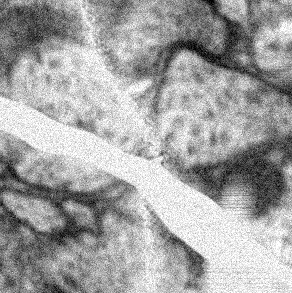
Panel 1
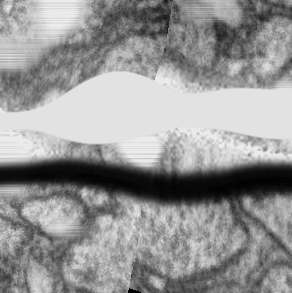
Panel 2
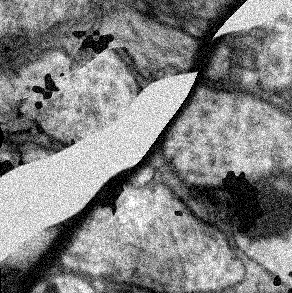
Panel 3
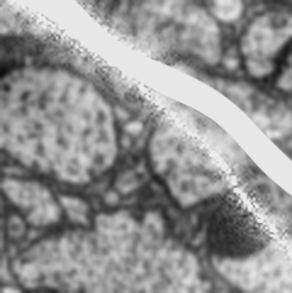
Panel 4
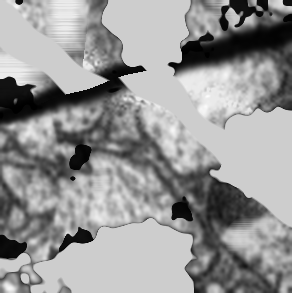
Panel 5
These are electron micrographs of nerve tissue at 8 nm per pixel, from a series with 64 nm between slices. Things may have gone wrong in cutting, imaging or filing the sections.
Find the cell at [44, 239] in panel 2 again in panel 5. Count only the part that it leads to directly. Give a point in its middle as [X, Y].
[17, 220]

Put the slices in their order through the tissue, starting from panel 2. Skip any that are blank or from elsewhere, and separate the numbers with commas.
2, 3, 1, 5, 4

